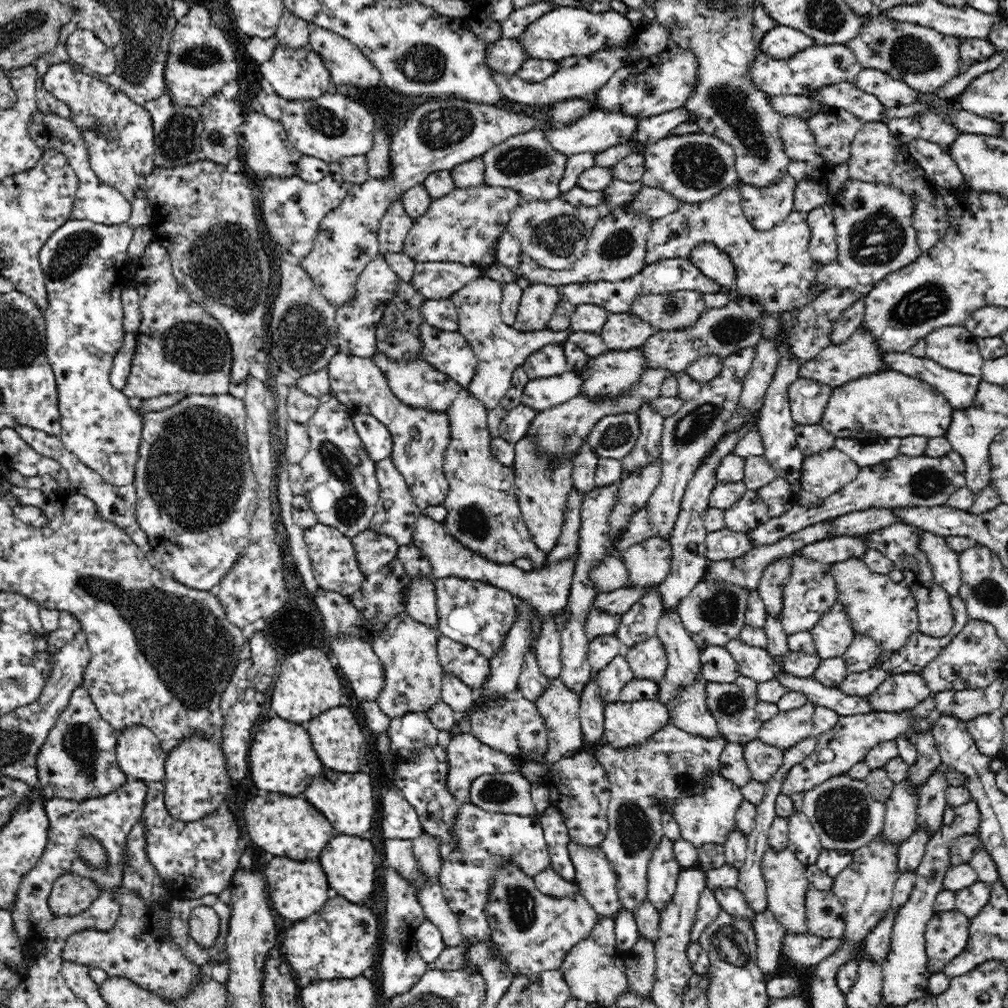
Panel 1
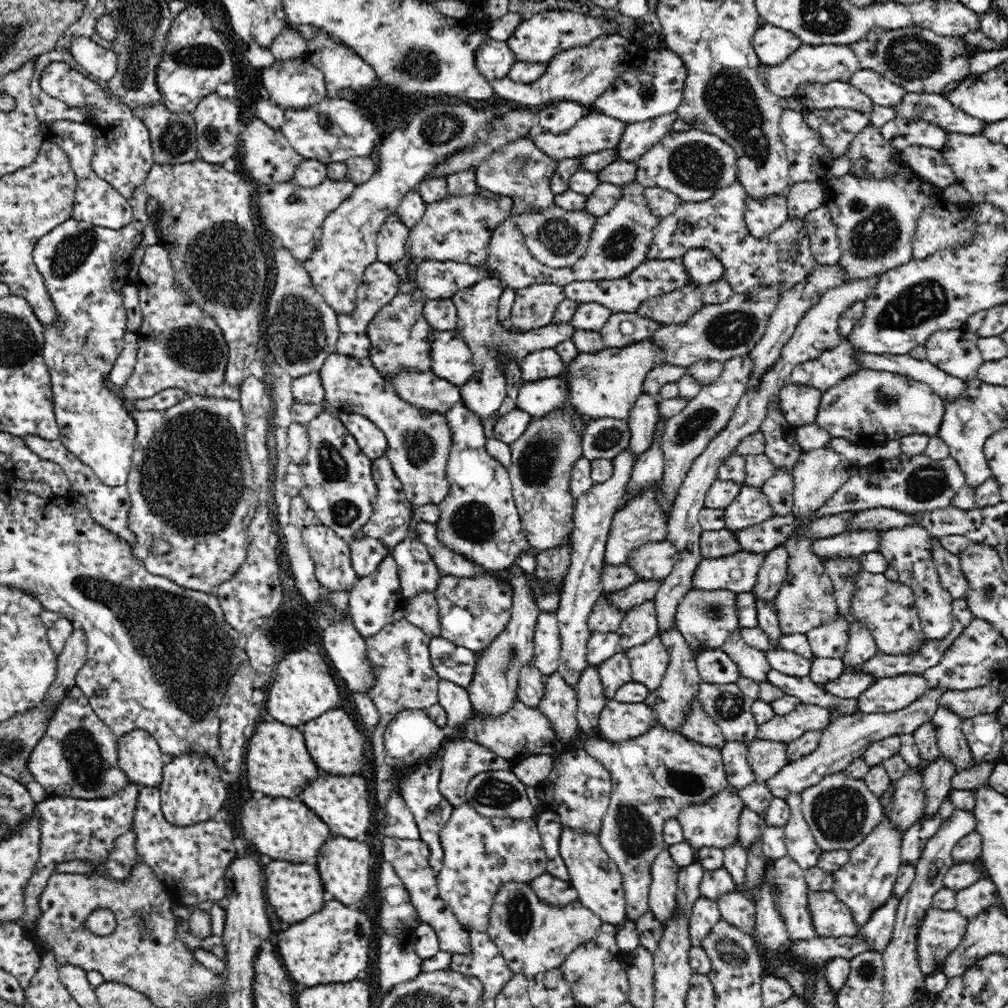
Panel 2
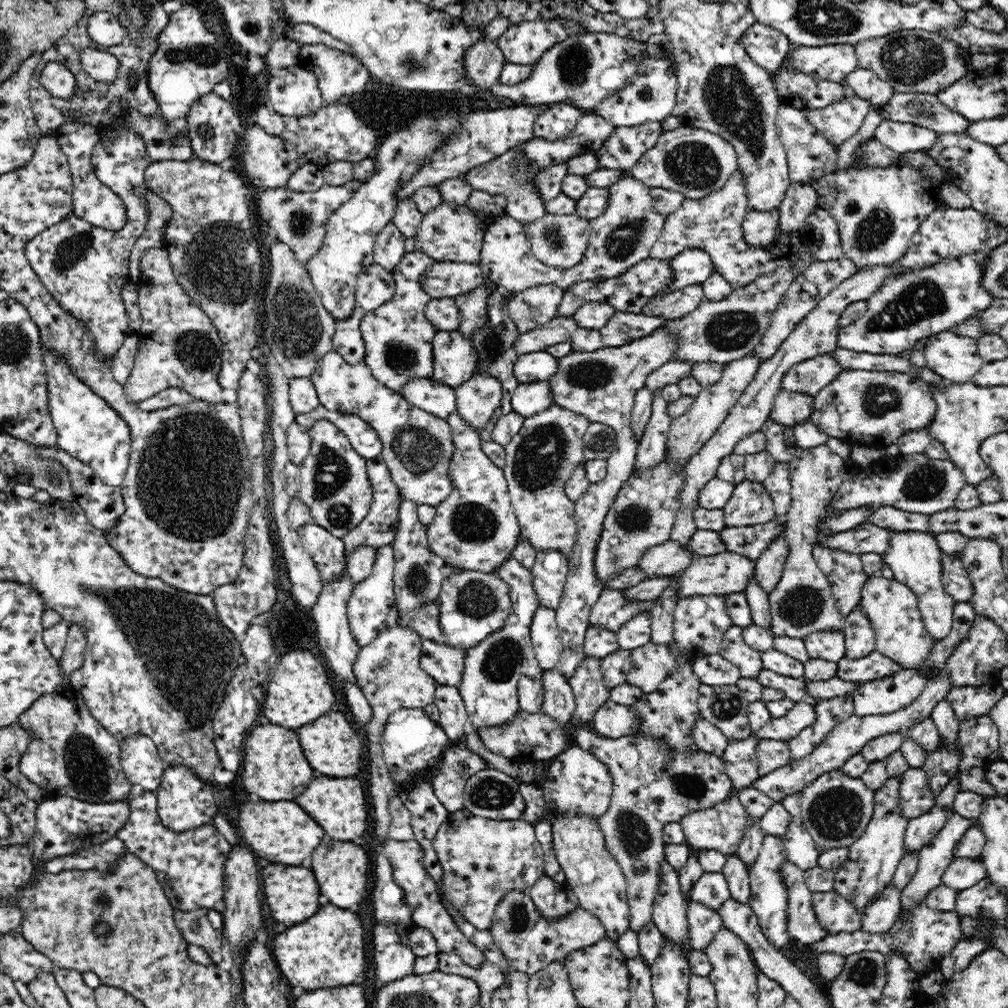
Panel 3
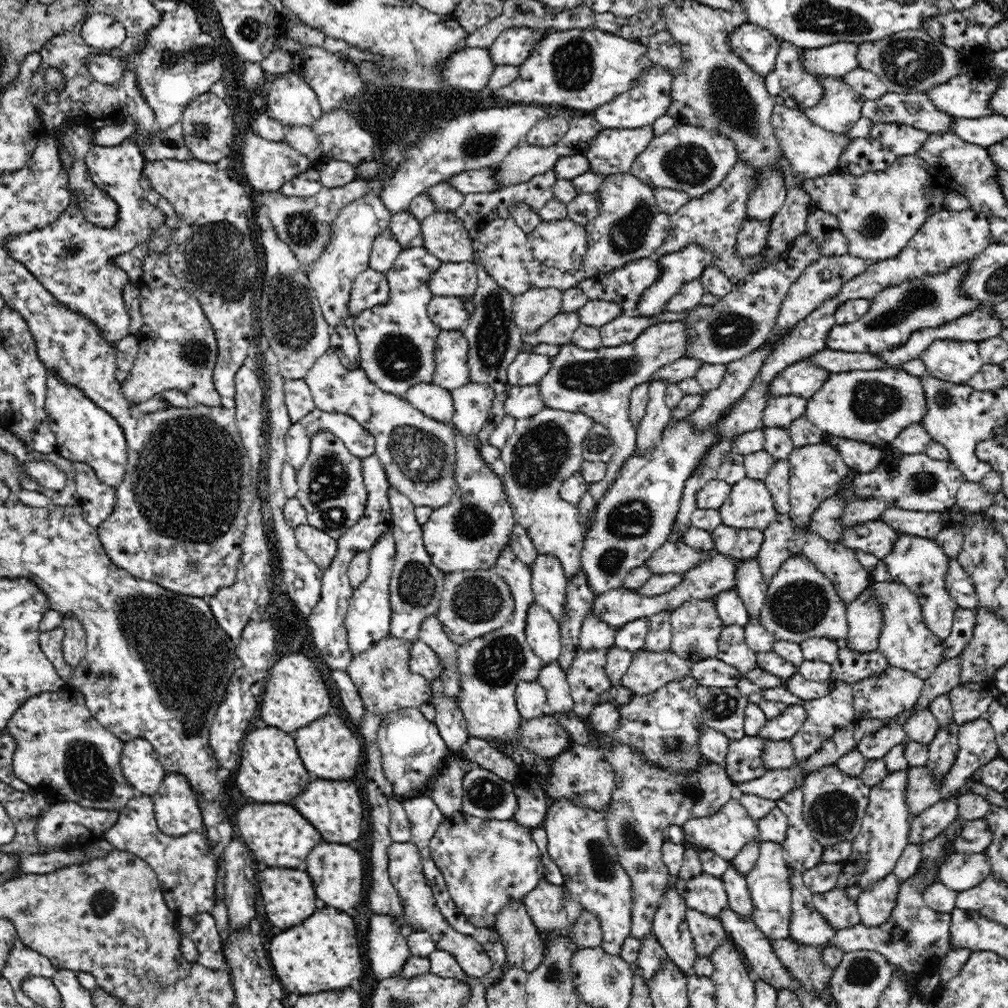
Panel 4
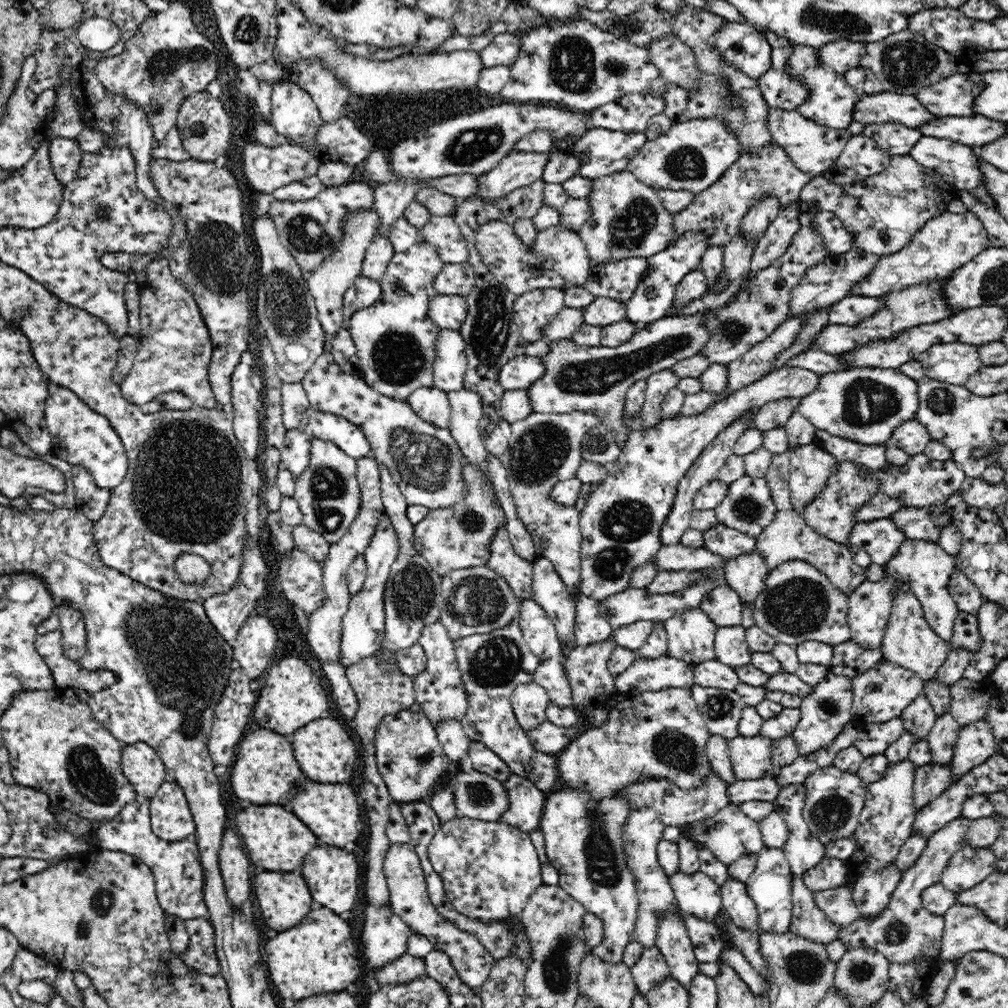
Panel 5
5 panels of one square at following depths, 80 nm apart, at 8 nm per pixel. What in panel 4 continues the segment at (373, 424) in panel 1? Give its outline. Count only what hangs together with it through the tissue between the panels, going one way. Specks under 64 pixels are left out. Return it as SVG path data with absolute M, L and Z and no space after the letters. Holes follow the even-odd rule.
M314 409L303 416L299 423L312 435L327 430L337 436L350 451L350 454L366 458L375 455L374 437L351 416L340 413L328 413Z

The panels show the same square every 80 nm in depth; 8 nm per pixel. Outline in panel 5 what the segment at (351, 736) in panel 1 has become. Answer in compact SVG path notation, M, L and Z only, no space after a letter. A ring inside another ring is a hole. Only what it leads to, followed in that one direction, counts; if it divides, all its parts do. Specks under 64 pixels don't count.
M320 718L290 734L288 739L293 744L297 763L309 781L320 784L350 783L359 755L348 730L344 730L340 722L332 718Z

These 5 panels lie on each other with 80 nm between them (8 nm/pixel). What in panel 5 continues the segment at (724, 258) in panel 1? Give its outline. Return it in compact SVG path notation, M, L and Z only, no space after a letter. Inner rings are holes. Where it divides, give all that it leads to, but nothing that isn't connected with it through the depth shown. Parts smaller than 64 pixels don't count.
M688 230L676 242L673 241L663 252L646 257L647 271L639 280L630 302L625 304L627 320L645 326L667 317L668 308L671 308L675 300L675 290L678 283L684 278L685 274L698 268L702 255L708 248L707 237L702 232Z

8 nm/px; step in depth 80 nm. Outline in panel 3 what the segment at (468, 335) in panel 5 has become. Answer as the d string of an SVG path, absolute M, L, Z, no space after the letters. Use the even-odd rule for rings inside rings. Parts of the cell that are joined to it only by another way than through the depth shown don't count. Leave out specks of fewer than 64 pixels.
M498 287L494 289L486 302L486 307L488 307L488 318L485 325L472 332L473 337L471 338L471 343L473 344L473 352L477 359L477 370L479 372L487 372L490 376L493 376L502 385L502 398L499 402L498 408L491 414L490 420L486 423L486 426L479 430L479 435L481 436L481 442L488 442L491 440L491 432L495 427L496 422L502 418L505 414L508 414L511 410L511 398L515 393L516 387L519 382L513 373L513 366L516 364L518 353L514 351L514 340L520 336L520 331L518 327L512 321L508 311L507 298L504 297L506 291Z

